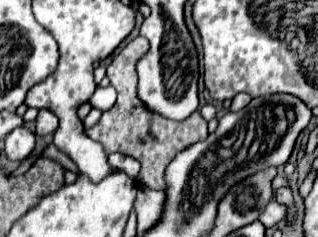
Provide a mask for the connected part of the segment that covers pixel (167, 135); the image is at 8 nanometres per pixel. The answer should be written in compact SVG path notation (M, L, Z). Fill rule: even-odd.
M137 36L107 66L107 78L111 80L111 86L117 90L119 96L117 96L115 106L111 110L103 112L99 122L93 126L93 140L101 142L107 154L121 152L121 154L127 154L127 156L139 160L141 186L147 186L153 190L165 190L165 168L177 156L177 152L183 152L185 148L189 148L189 144L205 140L207 122L199 112L193 112L183 122L173 122L173 120L167 120L167 118L143 108L141 100L137 98L135 64L147 50L149 50L149 42L143 36Z

